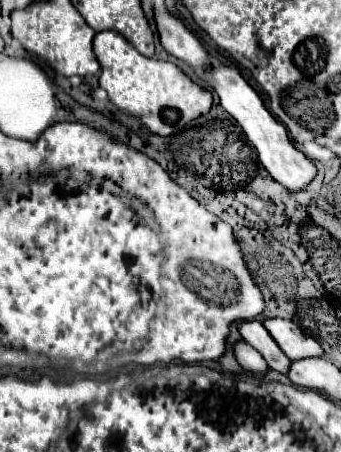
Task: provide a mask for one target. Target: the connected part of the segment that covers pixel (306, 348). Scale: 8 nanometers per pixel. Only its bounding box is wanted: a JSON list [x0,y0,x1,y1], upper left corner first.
[263,318,323,360]

